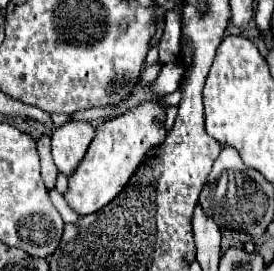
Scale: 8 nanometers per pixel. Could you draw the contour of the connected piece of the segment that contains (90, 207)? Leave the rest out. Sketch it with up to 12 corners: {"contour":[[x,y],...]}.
{"contour":[[159,97],[101,123],[65,199],[111,203],[167,135]]}

